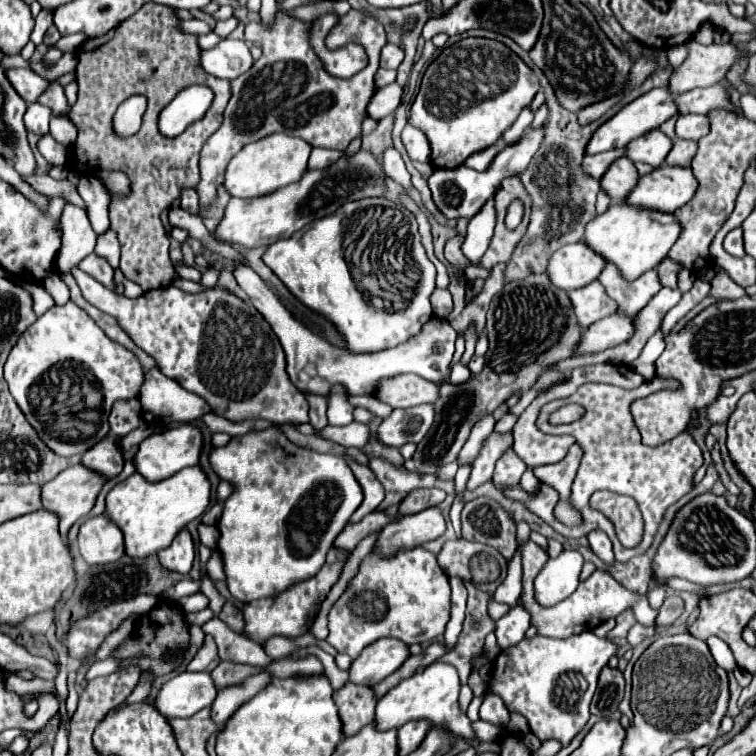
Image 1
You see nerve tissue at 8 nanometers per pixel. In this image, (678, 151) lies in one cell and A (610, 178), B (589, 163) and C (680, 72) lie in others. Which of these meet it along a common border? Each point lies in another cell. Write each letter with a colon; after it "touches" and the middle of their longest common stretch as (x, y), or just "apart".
A: apart
B: apart
C: apart

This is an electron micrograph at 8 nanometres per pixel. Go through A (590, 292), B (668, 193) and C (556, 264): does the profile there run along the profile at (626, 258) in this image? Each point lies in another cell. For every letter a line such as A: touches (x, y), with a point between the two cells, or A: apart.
A: apart
B: touches (647, 207)
C: touches (594, 251)

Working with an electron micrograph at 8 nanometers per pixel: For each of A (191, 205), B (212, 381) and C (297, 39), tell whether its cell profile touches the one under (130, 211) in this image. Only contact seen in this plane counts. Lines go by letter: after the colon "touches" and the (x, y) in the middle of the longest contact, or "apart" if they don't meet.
A: touches (185, 188)
B: touches (157, 288)
C: touches (212, 134)

